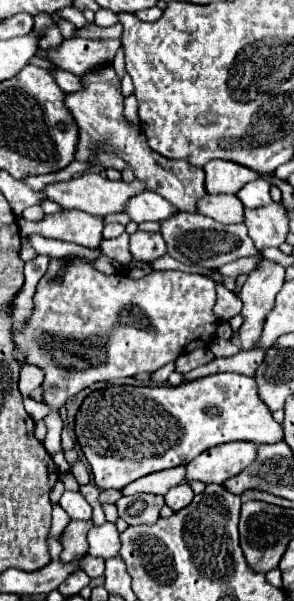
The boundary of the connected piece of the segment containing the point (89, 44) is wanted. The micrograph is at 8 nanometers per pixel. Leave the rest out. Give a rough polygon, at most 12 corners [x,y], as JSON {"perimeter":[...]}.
{"perimeter":[[69,38],[35,56],[81,76],[111,64],[121,40]]}

